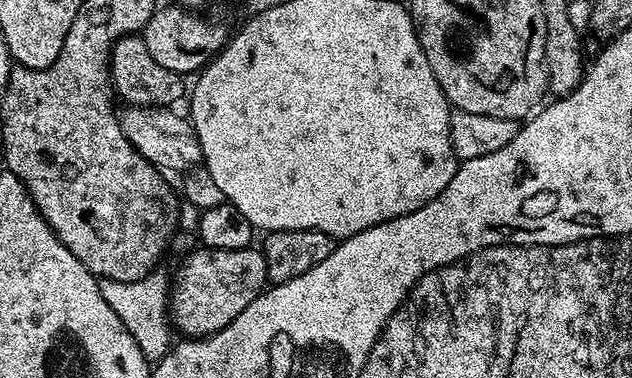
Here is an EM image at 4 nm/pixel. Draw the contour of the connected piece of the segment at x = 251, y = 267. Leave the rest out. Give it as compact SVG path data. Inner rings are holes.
M254 246L245 249L198 249L179 267L169 287L169 315L187 337L212 335L233 320L268 286L265 257Z

